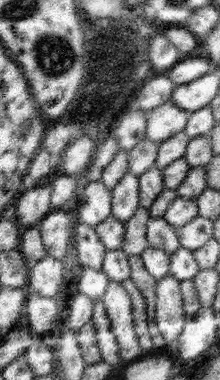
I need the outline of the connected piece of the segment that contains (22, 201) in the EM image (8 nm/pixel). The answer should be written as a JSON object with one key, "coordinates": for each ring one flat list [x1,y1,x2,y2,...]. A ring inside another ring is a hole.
{"coordinates":[[52,186,33,188,22,194,17,202,16,223,25,226,35,226,51,210,50,201]]}

